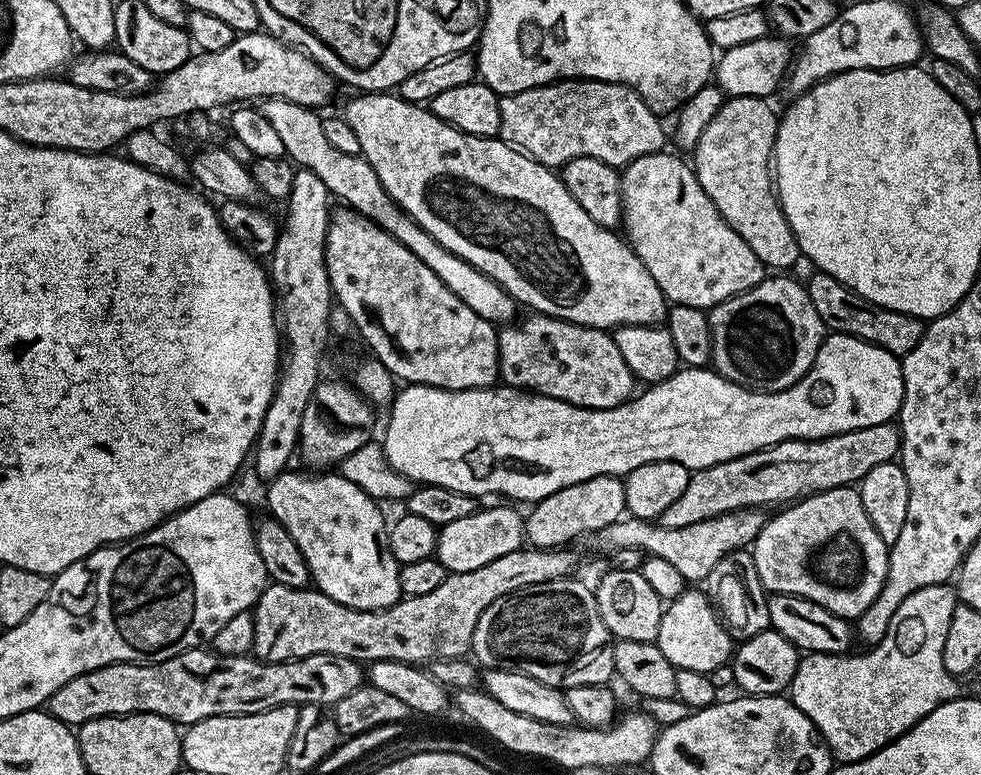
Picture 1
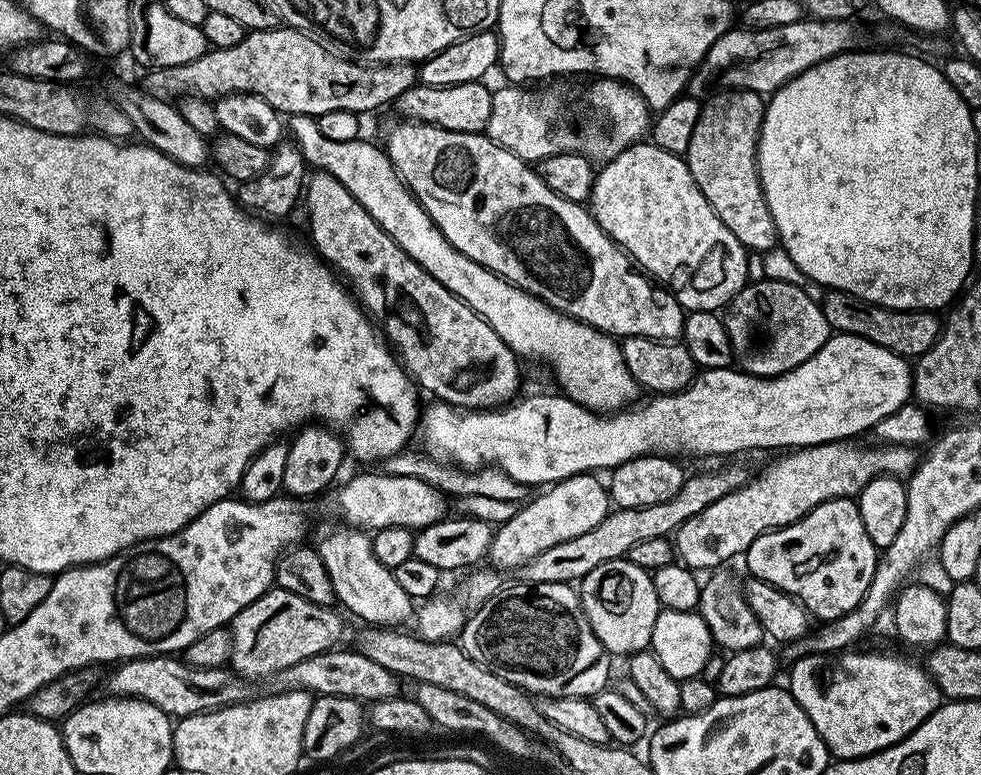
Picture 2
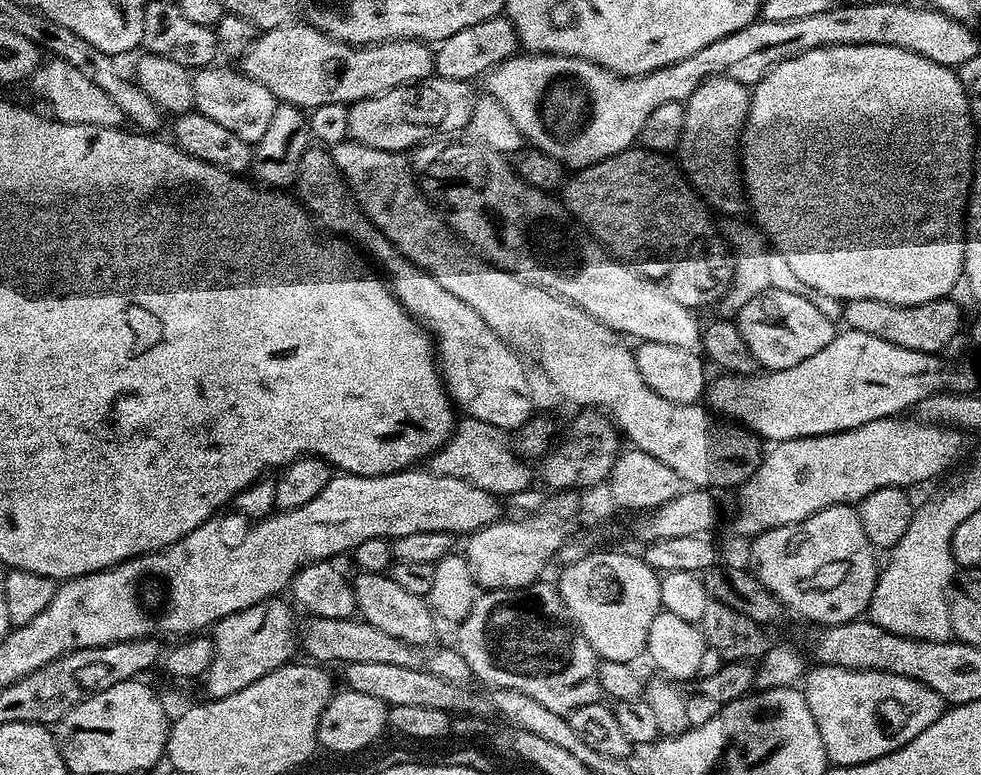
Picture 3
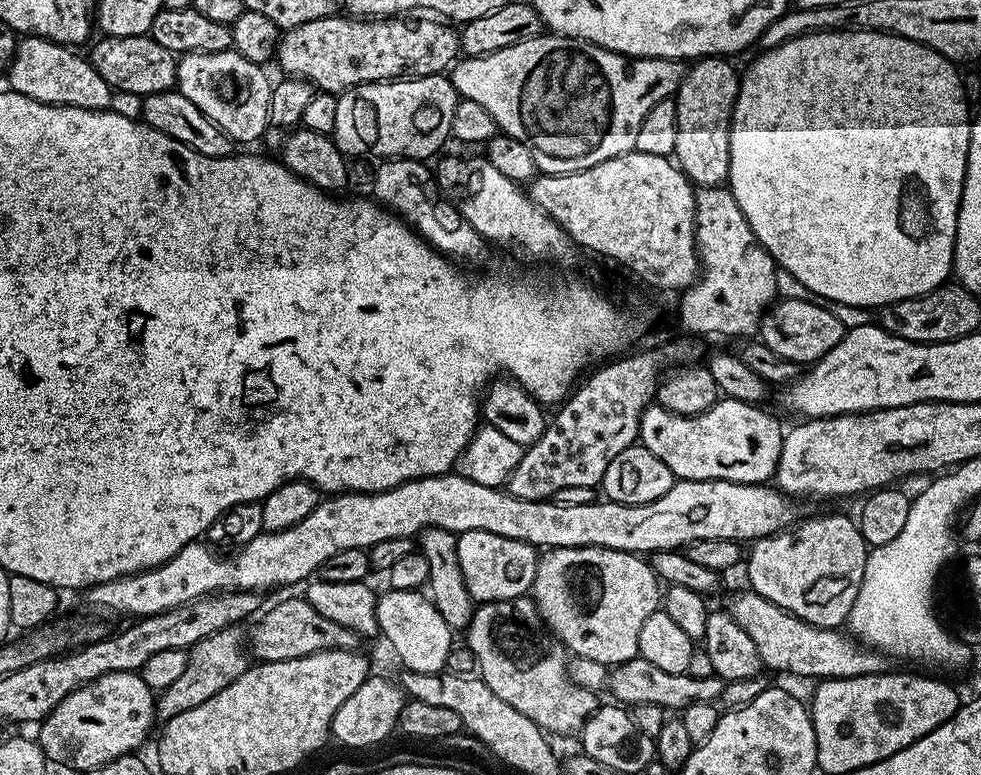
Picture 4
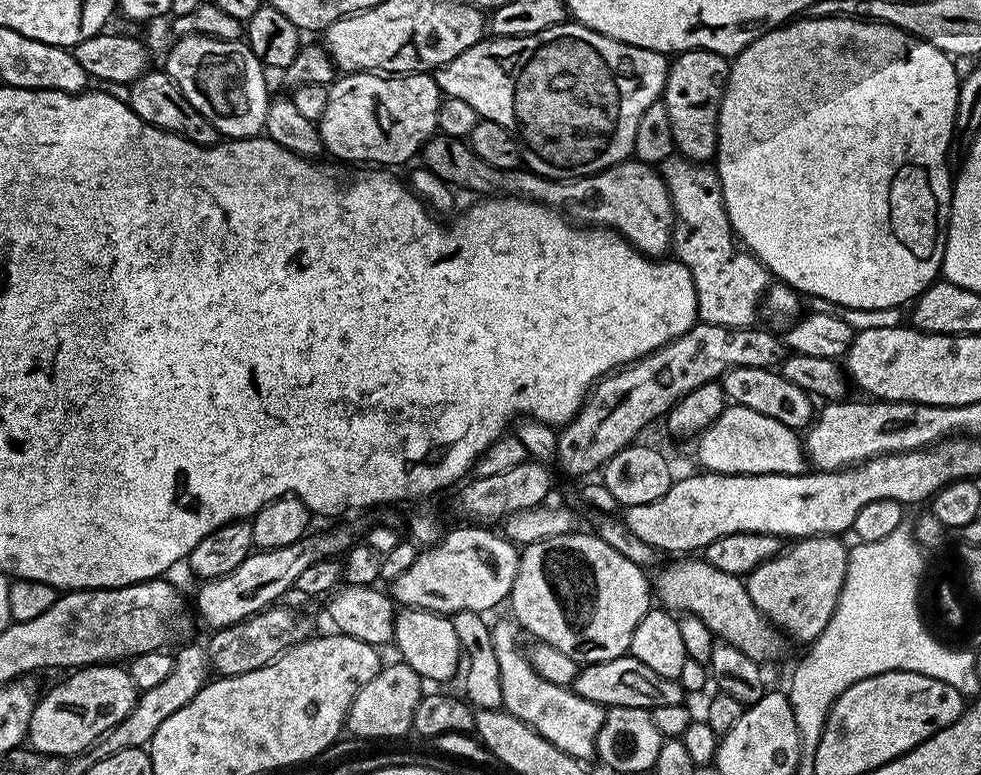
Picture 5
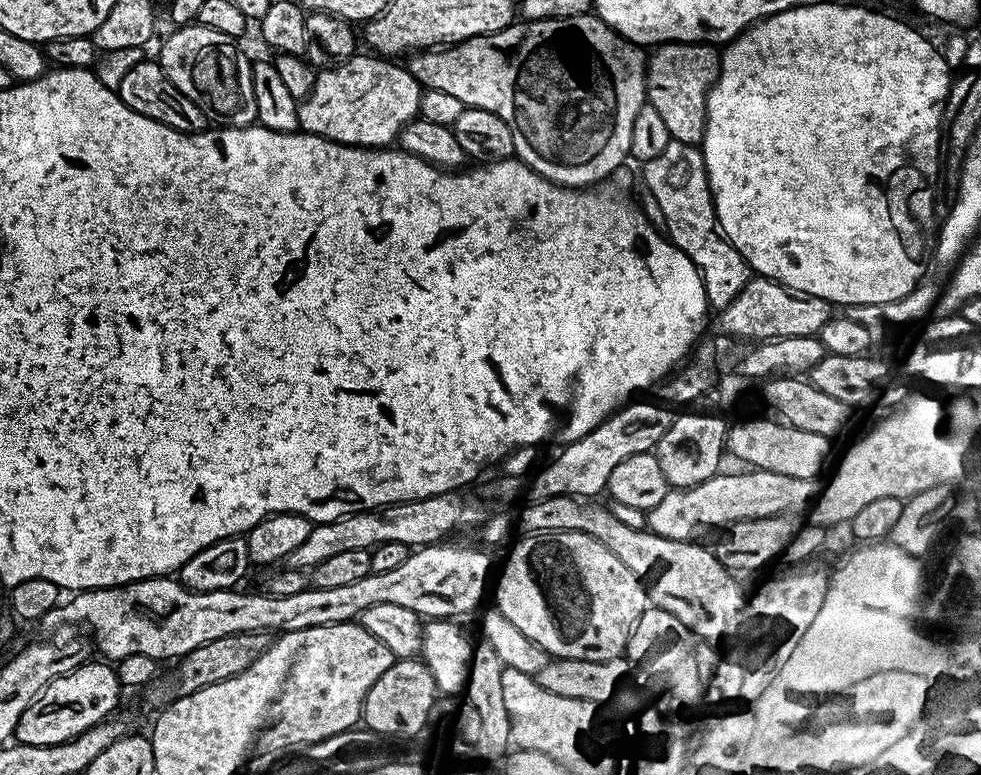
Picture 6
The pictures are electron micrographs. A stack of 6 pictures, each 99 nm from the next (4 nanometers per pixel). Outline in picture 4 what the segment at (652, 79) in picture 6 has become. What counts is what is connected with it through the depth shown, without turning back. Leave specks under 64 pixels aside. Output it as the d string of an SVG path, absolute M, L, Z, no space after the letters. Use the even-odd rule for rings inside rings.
M705 56L695 61L685 71L684 80L674 97L678 114L678 142L674 160L693 185L702 188L719 188L728 179L730 126L741 78L741 73L738 68L736 72L732 62L722 56Z

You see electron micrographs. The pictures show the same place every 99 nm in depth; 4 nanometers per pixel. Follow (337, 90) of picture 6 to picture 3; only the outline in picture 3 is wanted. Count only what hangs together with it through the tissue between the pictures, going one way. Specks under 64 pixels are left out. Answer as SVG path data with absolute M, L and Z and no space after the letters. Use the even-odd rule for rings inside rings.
M433 74L426 80L403 84L381 96L360 100L350 107L349 137L374 150L403 153L437 138L455 137L467 129L470 116L474 114L478 92L472 87L467 80L447 80Z

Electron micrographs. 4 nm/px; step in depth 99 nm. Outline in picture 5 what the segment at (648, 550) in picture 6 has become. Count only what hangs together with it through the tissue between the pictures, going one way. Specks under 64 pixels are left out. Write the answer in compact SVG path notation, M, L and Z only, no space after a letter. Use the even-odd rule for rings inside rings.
M676 558L673 564L665 563L663 567L654 576L654 592L665 609L671 610L676 614L689 612L698 618L702 618L702 622L706 622L706 626L712 631L713 637L719 638L723 643L738 646L738 650L742 650L742 654L746 654L748 658L754 658L754 662L761 666L768 666L771 660L780 659L786 648L785 643L788 642L787 637L768 617L760 613L760 608L754 606L754 602L748 593L748 585L741 577L734 574L726 574L726 570L718 570L718 566L710 566L707 560L703 558Z

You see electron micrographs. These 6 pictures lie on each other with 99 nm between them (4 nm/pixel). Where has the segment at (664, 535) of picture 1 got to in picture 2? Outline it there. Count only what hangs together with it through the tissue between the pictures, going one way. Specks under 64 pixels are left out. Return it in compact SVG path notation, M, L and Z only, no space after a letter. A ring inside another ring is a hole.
M851 439L847 440L835 440L829 444L815 444L809 448L797 448L795 450L785 451L772 465L769 466L765 472L760 472L751 477L747 484L743 484L738 490L734 490L730 494L726 494L726 498L718 498L718 502L713 502L711 506L706 506L706 510L702 510L702 514L694 514L694 518L686 518L686 522L682 522L682 526L676 529L674 533L674 552L678 557L679 563L683 564L686 568L693 570L701 570L700 568L708 568L707 570L716 570L727 560L732 560L735 556L743 557L752 543L758 539L762 534L767 532L773 532L779 528L785 528L790 526L794 522L801 520L810 510L814 510L818 506L822 506L822 502L830 502L831 500L843 500L845 498L856 498L859 497L860 491L869 484L876 476L899 476L901 478L907 478L916 471L918 463L918 452L915 447L907 444L881 444L877 443L876 448L867 448L864 444L856 444L860 442L853 442Z

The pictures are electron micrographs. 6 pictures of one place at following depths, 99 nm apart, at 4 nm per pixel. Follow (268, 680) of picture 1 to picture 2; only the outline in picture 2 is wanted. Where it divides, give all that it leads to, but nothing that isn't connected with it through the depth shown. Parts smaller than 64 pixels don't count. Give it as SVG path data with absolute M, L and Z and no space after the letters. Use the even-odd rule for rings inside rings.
M344 646L322 654L314 654L314 658L306 658L302 662L282 670L274 677L274 684L277 689L289 692L302 690L316 696L345 696L361 702L385 700L401 691L401 681L390 670L378 666L378 662L374 662L374 658L366 658L366 654L362 654L358 650L347 652ZM172 654L163 656L141 656L138 660L126 660L107 673L106 684L113 697L132 696L145 700L170 718L193 716L199 712L211 712L213 708L224 708L227 704L241 704L246 699L246 681L227 667L195 668L182 658Z

